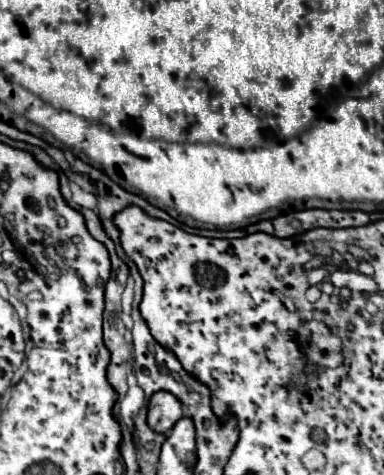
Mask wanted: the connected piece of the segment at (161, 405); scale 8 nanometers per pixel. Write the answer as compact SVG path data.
M152 394L148 400L148 426L158 434L168 434L172 426L184 416L180 410L180 402L172 398L172 394Z

